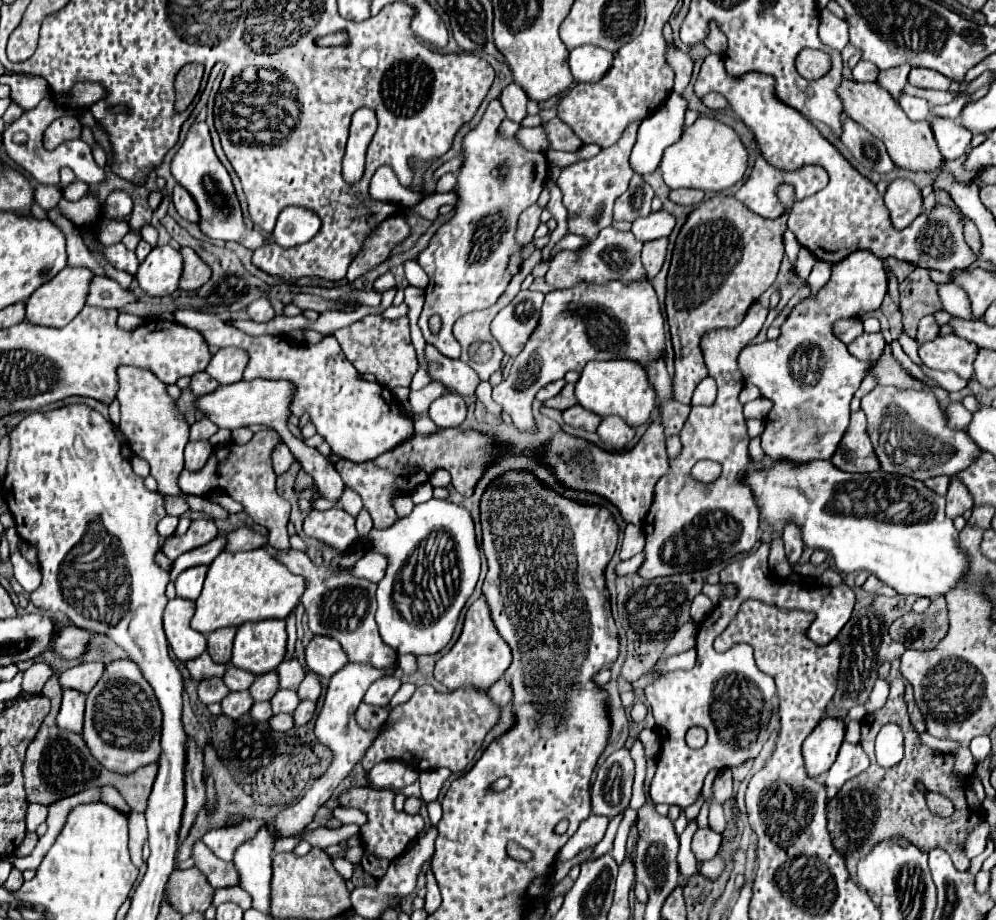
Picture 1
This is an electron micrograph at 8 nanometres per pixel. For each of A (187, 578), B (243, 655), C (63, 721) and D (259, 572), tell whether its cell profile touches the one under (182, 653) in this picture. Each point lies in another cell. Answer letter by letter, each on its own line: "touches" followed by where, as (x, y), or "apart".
A: touches (185, 598)
B: apart
C: apart
D: touches (192, 618)

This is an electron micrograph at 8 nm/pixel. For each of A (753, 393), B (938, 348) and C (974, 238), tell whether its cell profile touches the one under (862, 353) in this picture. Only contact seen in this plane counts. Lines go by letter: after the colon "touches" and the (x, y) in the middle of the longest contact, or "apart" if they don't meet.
A: apart
B: apart
C: apart

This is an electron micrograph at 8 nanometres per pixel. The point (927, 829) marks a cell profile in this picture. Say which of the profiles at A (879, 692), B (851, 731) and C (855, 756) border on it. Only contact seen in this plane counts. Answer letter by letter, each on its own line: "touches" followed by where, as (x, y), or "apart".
A: touches (885, 701)
B: touches (861, 732)
C: touches (855, 775)

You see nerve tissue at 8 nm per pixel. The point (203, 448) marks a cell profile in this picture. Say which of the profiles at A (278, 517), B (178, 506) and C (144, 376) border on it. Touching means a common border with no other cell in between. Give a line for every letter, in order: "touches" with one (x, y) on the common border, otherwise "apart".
A: touches (202, 466)
B: apart
C: touches (183, 454)

